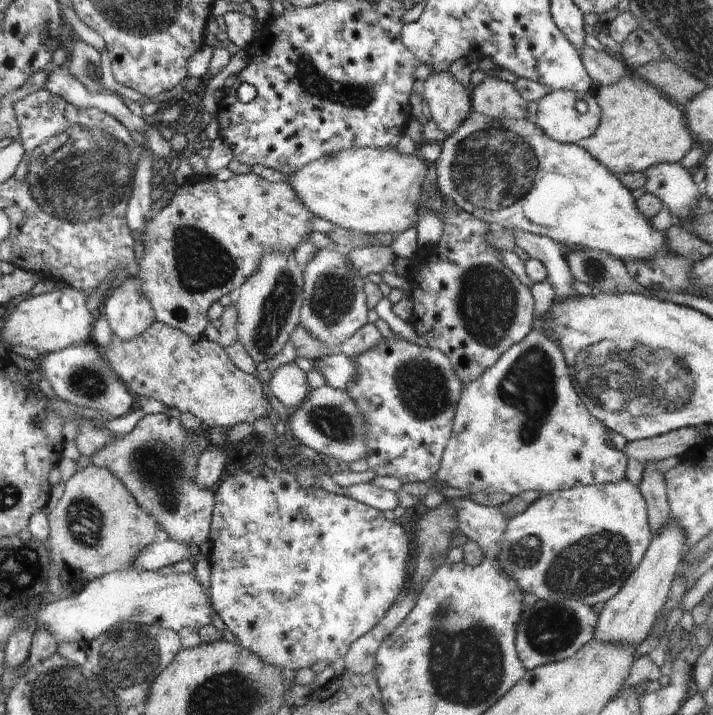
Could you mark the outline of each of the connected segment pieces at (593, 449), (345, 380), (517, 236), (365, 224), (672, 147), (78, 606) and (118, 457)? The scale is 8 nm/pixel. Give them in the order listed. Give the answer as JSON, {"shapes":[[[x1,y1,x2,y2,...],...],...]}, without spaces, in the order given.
{"shapes":[[[534,326,533,329,518,344,513,344,500,358,493,364,480,378,473,380,470,384,465,384,462,388,462,396,458,401,456,412,454,415,454,424,452,427,452,436,444,448,443,458,439,466,439,470,433,481,441,482,441,486,448,487,448,492,462,494,476,494,484,492,485,494,494,494,496,492,508,492,512,496,516,496,524,491,549,493,562,489,572,488,574,485,602,485,614,484,624,479,626,466,628,466,628,457,623,451,619,451,616,447,609,448,606,443,611,434,591,412,588,412,586,406,578,393,572,388,572,380,568,376,568,365,564,360,564,354,560,352,560,346,556,344,556,340,552,340,548,336,548,332,544,332,542,328]],[[335,351,311,362,332,388,344,390,356,378,356,364,342,352]],[[511,230,514,234,514,242,518,248,526,251,530,259,540,260,546,267,547,277,545,278,554,288,554,300,566,300,568,296,575,294,572,288,572,274,566,262,562,245,548,237,524,232,524,230]],[[348,148,306,164,299,172,292,174,287,183,294,188,308,212,312,212,318,218,354,232,398,235,416,222,420,186,426,178,426,170,427,164,418,153,407,155,396,149]],[[628,71,616,84,596,86,593,95,602,110,600,126,592,136,580,140,577,145,617,176,626,172,646,172,648,168,658,164,679,163,696,142,692,132,688,130,682,108,633,71]],[[132,568,126,571,106,573,84,584,83,589,69,598,59,598,56,602,42,605,36,612,37,628,48,630,57,644,60,642,92,642,106,630,124,622,152,625,156,622,162,628,179,632,180,629,200,630,212,624,216,614,212,608,207,589,192,573,160,574,158,571]],[[148,412,132,431,114,433,114,442,96,450,89,459,92,465,106,468,116,476,172,540,197,549,203,542,210,542,215,500,213,490,204,490,195,482,199,458,190,445,191,435,179,418]]]}

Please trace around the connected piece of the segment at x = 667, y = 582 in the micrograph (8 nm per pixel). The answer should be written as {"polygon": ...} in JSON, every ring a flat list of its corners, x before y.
{"polygon":[[668,518,668,524,662,526,660,532,656,532,656,536,652,537,644,558,640,560,636,570,624,582,624,586,616,596,605,602,597,618,593,640,637,646,648,638,656,622,656,616,660,614,670,596,672,580,680,570,684,544,686,544,684,530,672,518]]}

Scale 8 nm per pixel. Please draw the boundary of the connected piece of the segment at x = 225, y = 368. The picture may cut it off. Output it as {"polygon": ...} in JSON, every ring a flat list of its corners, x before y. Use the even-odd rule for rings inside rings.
{"polygon":[[155,320,146,332,130,340,112,336,110,346,96,345,96,350,108,362,108,366,120,378,128,392,136,398,154,398,168,408,178,408,181,413,193,414,210,428,223,428,227,431,240,422,253,425,256,420,268,419,271,408,276,406,267,394,264,384,254,376,242,372,218,343,208,340,205,336,193,338,160,321]]}

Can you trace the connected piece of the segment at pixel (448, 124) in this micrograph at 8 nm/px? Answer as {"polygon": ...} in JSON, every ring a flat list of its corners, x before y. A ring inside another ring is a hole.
{"polygon":[[433,71,425,80,423,102,431,120,450,136,471,115,469,90,450,71]]}

